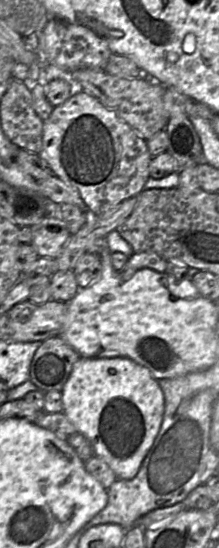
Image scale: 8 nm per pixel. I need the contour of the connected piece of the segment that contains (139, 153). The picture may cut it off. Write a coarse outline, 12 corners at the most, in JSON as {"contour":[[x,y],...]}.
{"contour":[[74,90],[40,158],[100,215],[145,190],[147,141]]}

